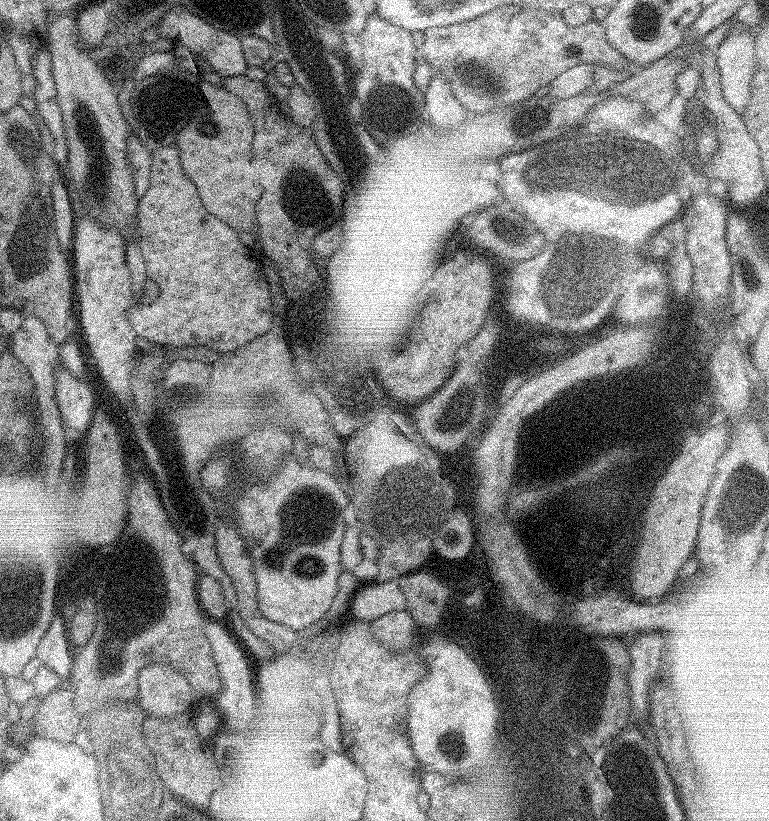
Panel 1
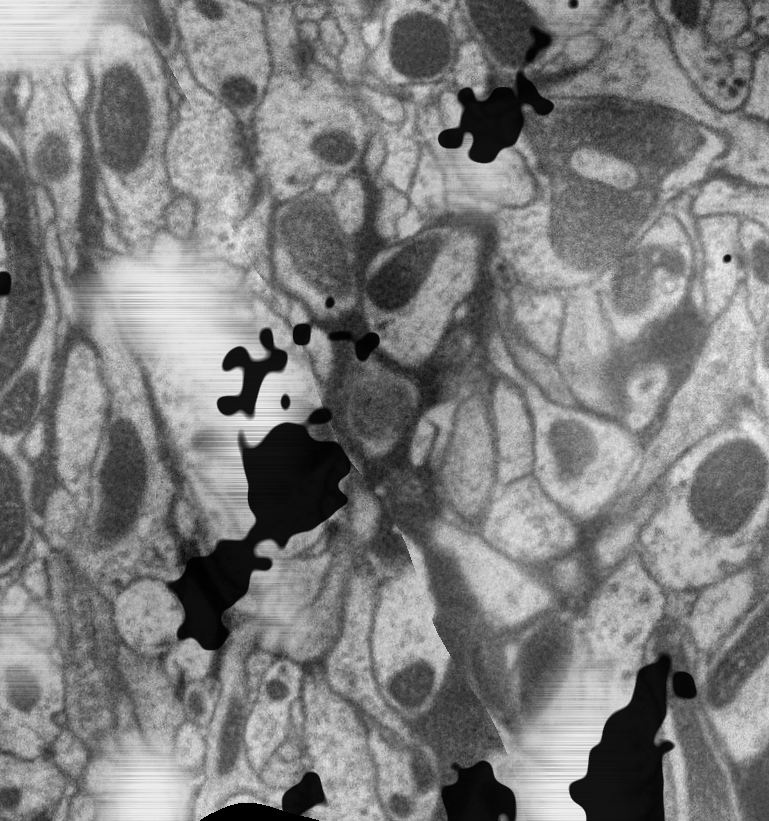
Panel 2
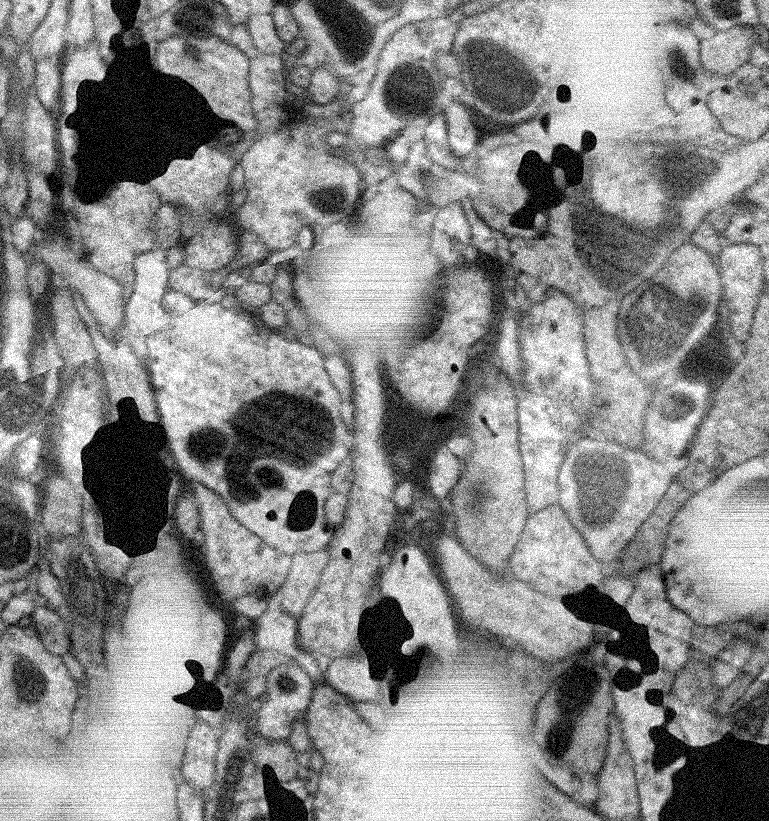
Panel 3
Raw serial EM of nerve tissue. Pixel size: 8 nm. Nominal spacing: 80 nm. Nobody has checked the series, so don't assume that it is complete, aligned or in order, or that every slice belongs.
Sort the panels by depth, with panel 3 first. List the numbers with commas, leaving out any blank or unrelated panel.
3, 2, 1

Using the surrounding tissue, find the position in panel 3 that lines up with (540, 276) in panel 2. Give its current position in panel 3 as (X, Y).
(565, 308)

